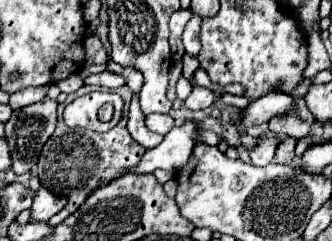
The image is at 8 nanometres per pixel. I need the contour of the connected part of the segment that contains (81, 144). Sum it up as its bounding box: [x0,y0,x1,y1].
[38,85,146,225]

